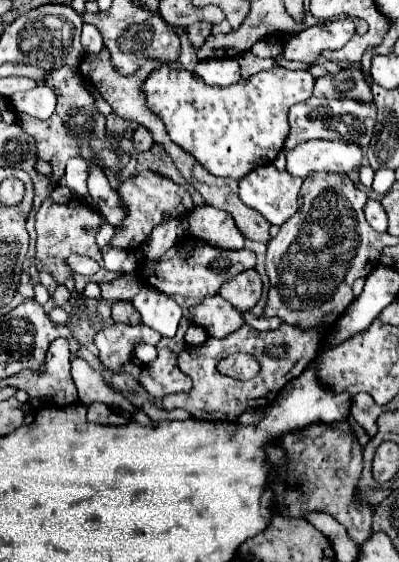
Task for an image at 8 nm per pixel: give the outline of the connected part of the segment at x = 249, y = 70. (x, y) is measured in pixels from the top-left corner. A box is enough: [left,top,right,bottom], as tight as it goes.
[237,51,277,79]

